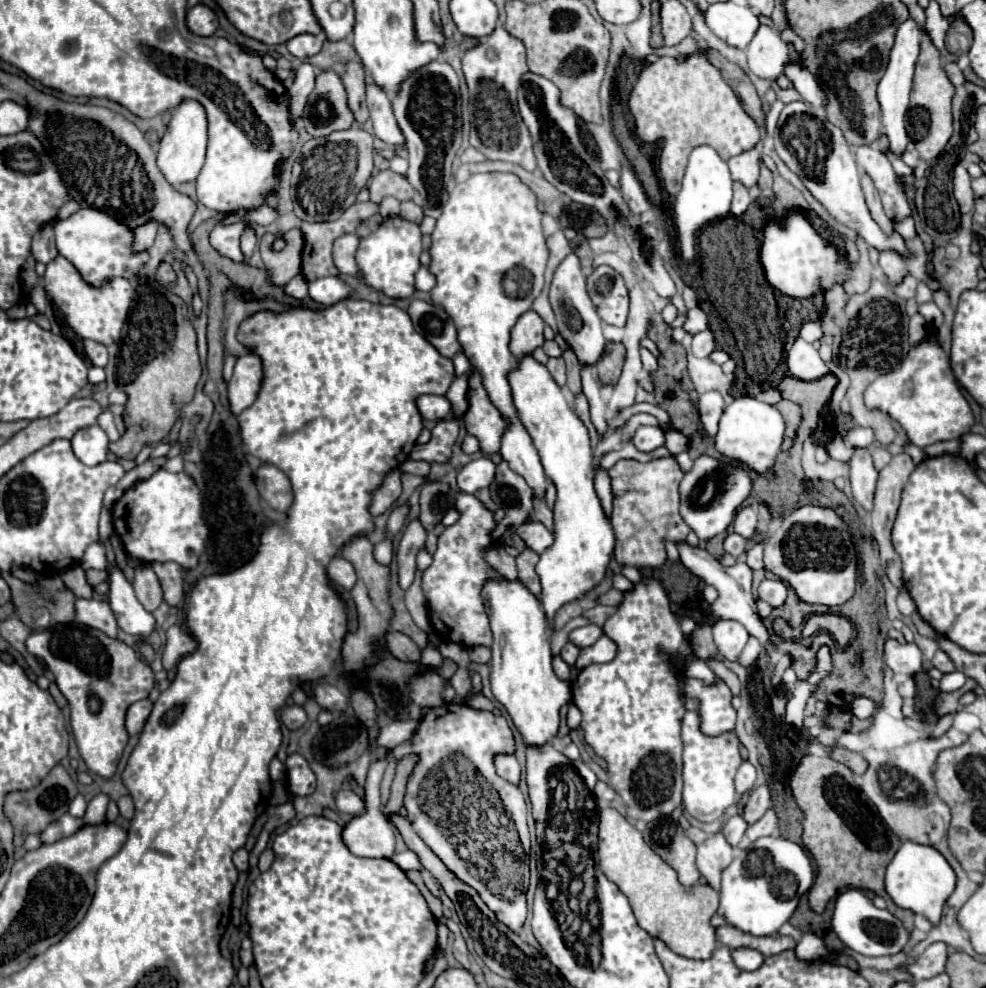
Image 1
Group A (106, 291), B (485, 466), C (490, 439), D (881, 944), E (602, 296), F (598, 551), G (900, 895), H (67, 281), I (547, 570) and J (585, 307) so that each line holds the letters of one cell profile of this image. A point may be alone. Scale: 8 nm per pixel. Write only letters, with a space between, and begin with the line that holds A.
A H
B
C
D
E
F I
G
J

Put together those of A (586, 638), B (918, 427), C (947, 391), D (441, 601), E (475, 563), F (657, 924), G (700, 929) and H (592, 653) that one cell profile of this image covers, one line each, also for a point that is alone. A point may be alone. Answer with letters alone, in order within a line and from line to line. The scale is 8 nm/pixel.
A
B C
D E
F G
H

